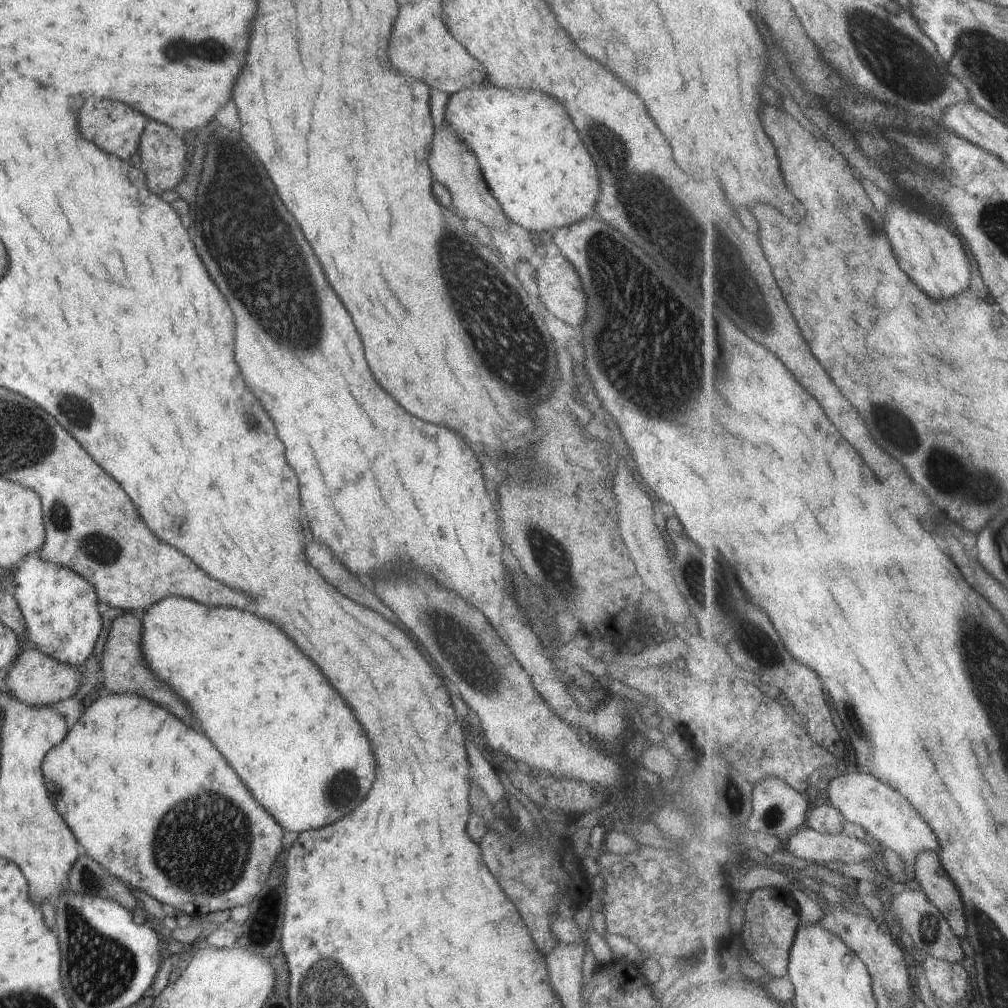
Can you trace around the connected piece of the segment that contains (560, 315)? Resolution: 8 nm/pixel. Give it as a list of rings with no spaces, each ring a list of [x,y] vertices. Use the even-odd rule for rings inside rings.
[[[552,250],[543,259],[543,265],[536,273],[536,282],[540,305],[558,320],[573,326],[575,330],[578,328],[580,332],[587,316],[587,298],[575,268],[561,254]]]

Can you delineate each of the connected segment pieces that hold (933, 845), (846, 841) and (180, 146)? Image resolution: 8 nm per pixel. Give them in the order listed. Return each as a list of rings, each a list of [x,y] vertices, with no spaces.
[[[868,771],[840,773],[830,782],[829,792],[829,801],[844,813],[849,822],[862,825],[880,842],[884,850],[889,849],[898,854],[905,862],[909,876],[916,878],[914,875],[917,858],[924,853],[924,850],[940,850],[936,832],[920,816],[914,804],[872,773]]]
[[[807,825],[786,840],[786,844],[787,851],[810,862],[852,864],[859,860],[877,858],[879,861],[876,862],[881,868],[880,860],[883,852],[877,853],[866,842],[846,836],[846,834],[821,833]]]
[[[148,119],[139,140],[139,149],[140,169],[145,174],[148,190],[152,190],[154,194],[174,190],[176,184],[180,182],[180,178],[183,177],[185,169],[182,166],[184,166],[184,162],[188,162],[186,160],[186,145],[181,132],[177,132],[158,121]]]

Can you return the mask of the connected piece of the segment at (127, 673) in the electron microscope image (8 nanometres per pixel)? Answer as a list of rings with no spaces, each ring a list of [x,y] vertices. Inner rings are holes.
[[[125,612],[112,621],[103,647],[101,673],[97,673],[103,675],[103,683],[101,684],[104,684],[104,686],[98,688],[108,690],[113,695],[120,695],[121,693],[134,695],[134,692],[136,692],[136,694],[140,694],[140,697],[148,698],[148,700],[160,704],[166,710],[168,710],[168,704],[170,704],[170,714],[182,718],[186,724],[192,724],[193,715],[186,704],[172,690],[168,690],[166,683],[158,680],[152,674],[147,662],[143,660],[141,655],[142,631],[142,623],[133,612]]]

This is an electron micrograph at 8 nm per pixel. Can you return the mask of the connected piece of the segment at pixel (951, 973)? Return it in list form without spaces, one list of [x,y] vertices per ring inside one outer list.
[[[928,955],[923,964],[931,990],[950,1005],[970,1003],[970,973],[962,963],[951,963]]]

